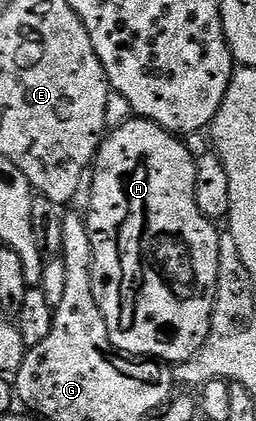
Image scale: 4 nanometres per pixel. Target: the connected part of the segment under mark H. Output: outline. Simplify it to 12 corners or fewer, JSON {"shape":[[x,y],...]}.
{"shape":[[129,118],[90,172],[92,289],[117,352],[206,342],[221,229],[197,157]]}

